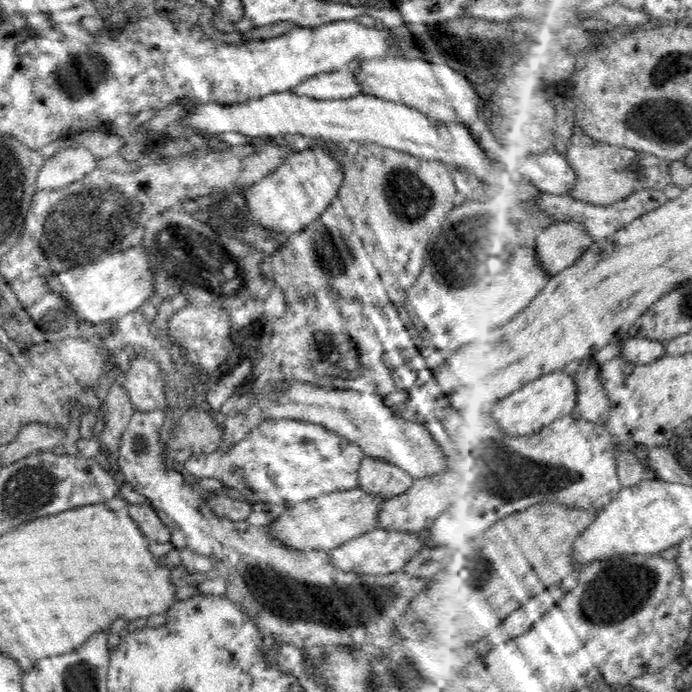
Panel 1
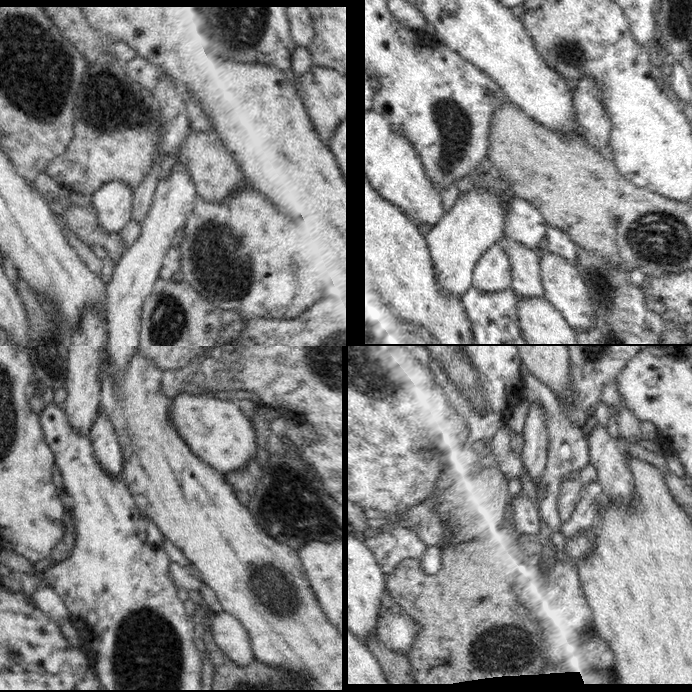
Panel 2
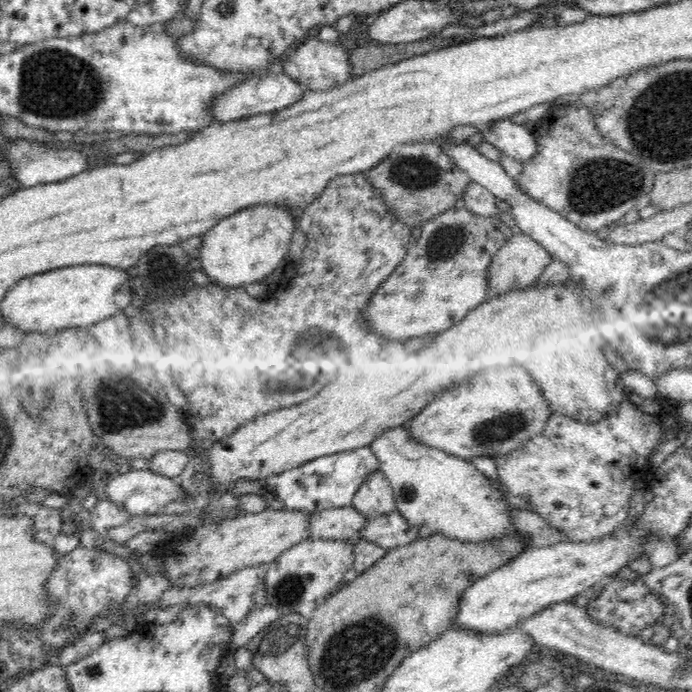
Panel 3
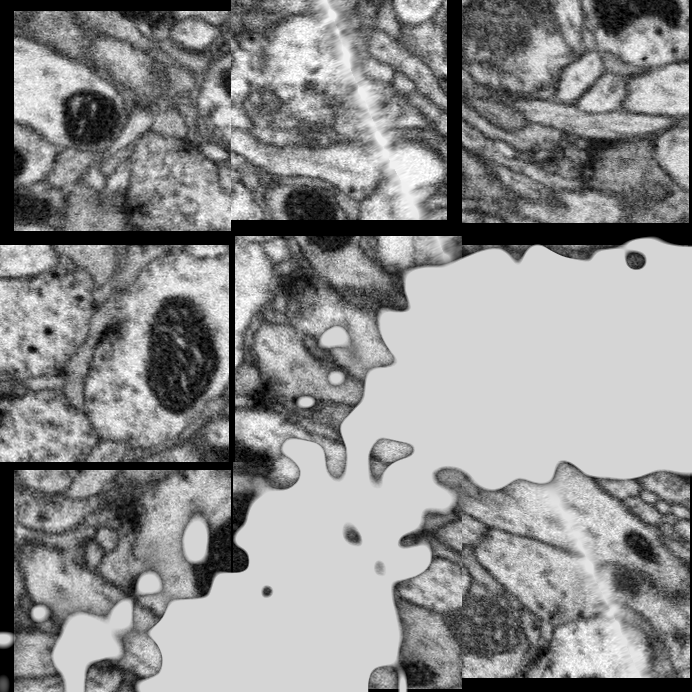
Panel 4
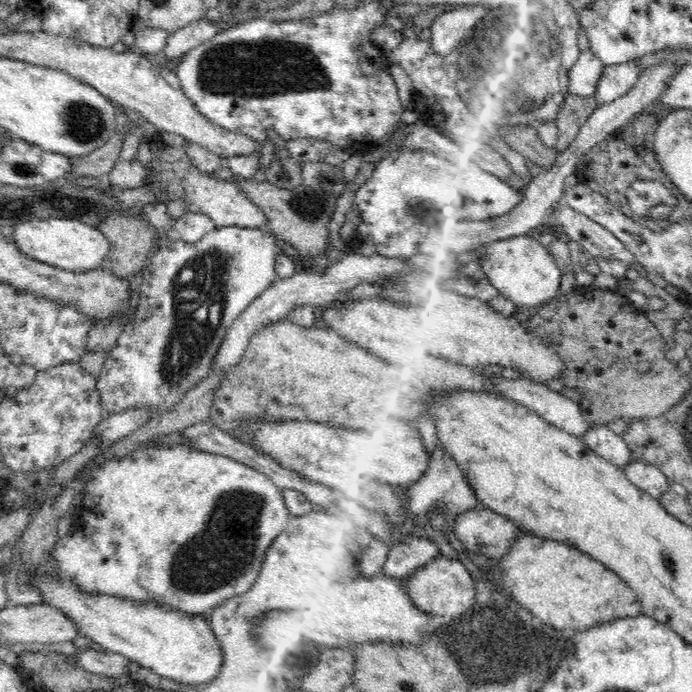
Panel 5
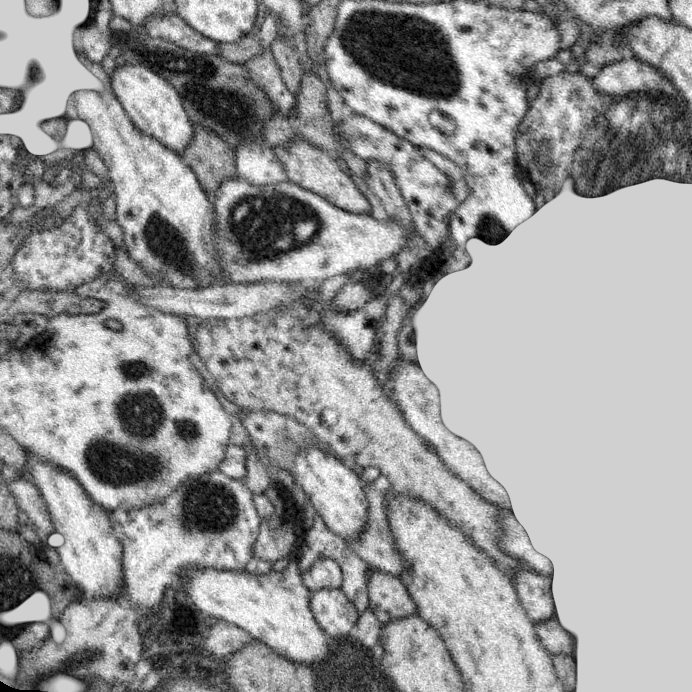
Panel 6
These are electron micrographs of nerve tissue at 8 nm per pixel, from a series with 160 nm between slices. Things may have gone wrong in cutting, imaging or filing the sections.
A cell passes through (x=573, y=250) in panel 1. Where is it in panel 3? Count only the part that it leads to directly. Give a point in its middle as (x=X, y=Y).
(x=519, y=262)

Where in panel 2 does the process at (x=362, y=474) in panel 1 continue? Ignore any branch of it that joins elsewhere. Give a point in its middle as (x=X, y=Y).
(x=493, y=272)

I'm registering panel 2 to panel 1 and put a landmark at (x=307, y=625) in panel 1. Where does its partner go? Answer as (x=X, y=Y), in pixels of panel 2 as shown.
(x=634, y=304)

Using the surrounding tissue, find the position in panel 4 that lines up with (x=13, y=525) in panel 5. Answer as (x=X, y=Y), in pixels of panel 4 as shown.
(x=44, y=541)

